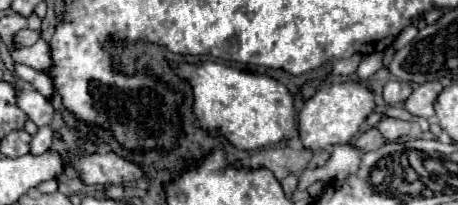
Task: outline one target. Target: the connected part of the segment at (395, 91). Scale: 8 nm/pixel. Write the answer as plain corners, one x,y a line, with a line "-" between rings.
390,80
386,86
384,86
384,102
390,104
390,106
396,106
396,104
402,104
408,96
410,96
412,88
408,82
398,82
398,80

